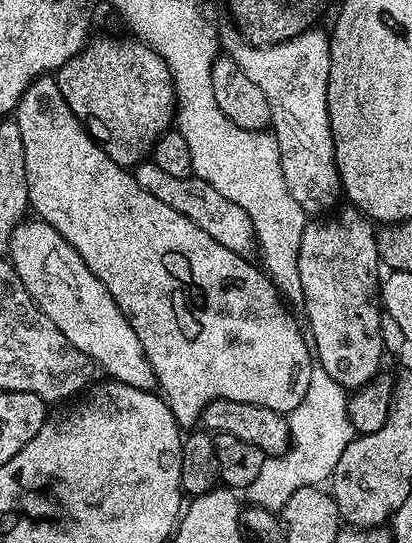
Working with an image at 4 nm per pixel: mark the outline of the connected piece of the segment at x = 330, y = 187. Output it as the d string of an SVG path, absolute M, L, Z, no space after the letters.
M227 26L220 32L220 48L268 98L270 128L280 150L284 182L288 182L292 198L300 202L307 217L329 213L335 207L334 195L339 195L342 187L334 161L332 126L328 122L329 35L311 26L290 40L258 48L244 40L237 28Z

